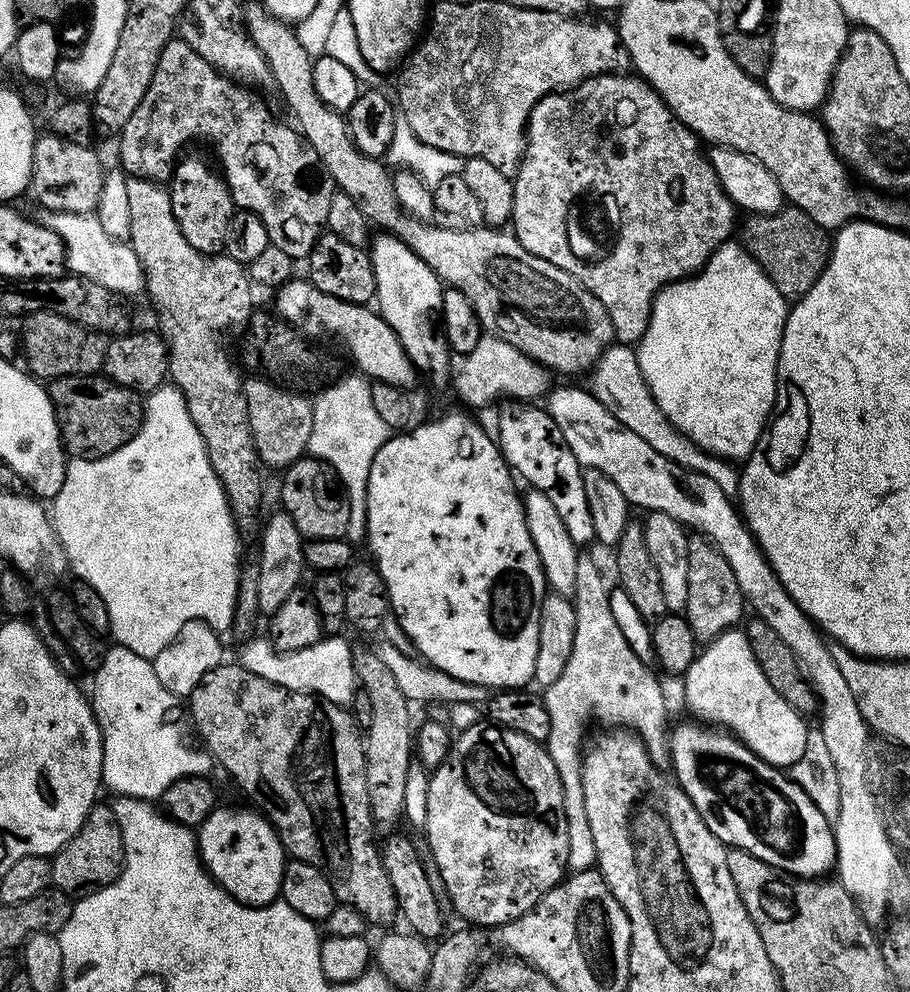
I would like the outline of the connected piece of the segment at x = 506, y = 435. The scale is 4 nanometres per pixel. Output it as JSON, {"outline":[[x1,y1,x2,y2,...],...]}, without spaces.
{"outline":[[504,402,500,406,500,421,496,424,500,431,498,443,509,468,521,481,524,479,528,483,529,489,550,498,554,510,558,510,558,518,562,518,562,526,566,526,566,534,570,534,574,543,578,546,591,545,596,535,590,506,586,502,584,468,578,458,574,458,574,450,566,446,562,430,558,430,558,424,543,407,532,408,536,406,528,402]]}

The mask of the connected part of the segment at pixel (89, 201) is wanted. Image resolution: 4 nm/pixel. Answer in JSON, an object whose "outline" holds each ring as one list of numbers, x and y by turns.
{"outline":[[55,134,37,135,34,146,34,158,32,159,32,182,30,196,33,196,42,207,53,212,87,212,95,213,98,206,98,198,102,194,104,185,105,165,100,165,100,156,84,142,66,142,65,137]]}

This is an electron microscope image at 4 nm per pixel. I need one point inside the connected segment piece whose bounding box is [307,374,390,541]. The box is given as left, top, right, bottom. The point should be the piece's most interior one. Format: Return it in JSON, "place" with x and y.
{"place":[347,432]}

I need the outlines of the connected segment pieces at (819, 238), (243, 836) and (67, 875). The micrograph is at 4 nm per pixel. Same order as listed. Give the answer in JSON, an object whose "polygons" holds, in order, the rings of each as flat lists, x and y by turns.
{"polygons":[[[791,206,761,216,752,214,747,219,748,221,745,224,743,221,742,224,744,247,756,259,758,266,762,266,762,270,772,279,774,286,778,286,785,300,801,300,810,290,810,286,818,282,822,270,828,265,829,233,818,227,814,218,810,218,810,214]],[[247,807,213,808,198,825,196,851,213,880,238,903,265,908,267,904,277,903,280,896,286,853,267,815,255,807]],[[103,802,93,804,78,834,74,834,74,838,70,838,70,842,51,857,51,862,52,884,71,898,88,896,115,882,124,869,124,839,112,807]]]}

